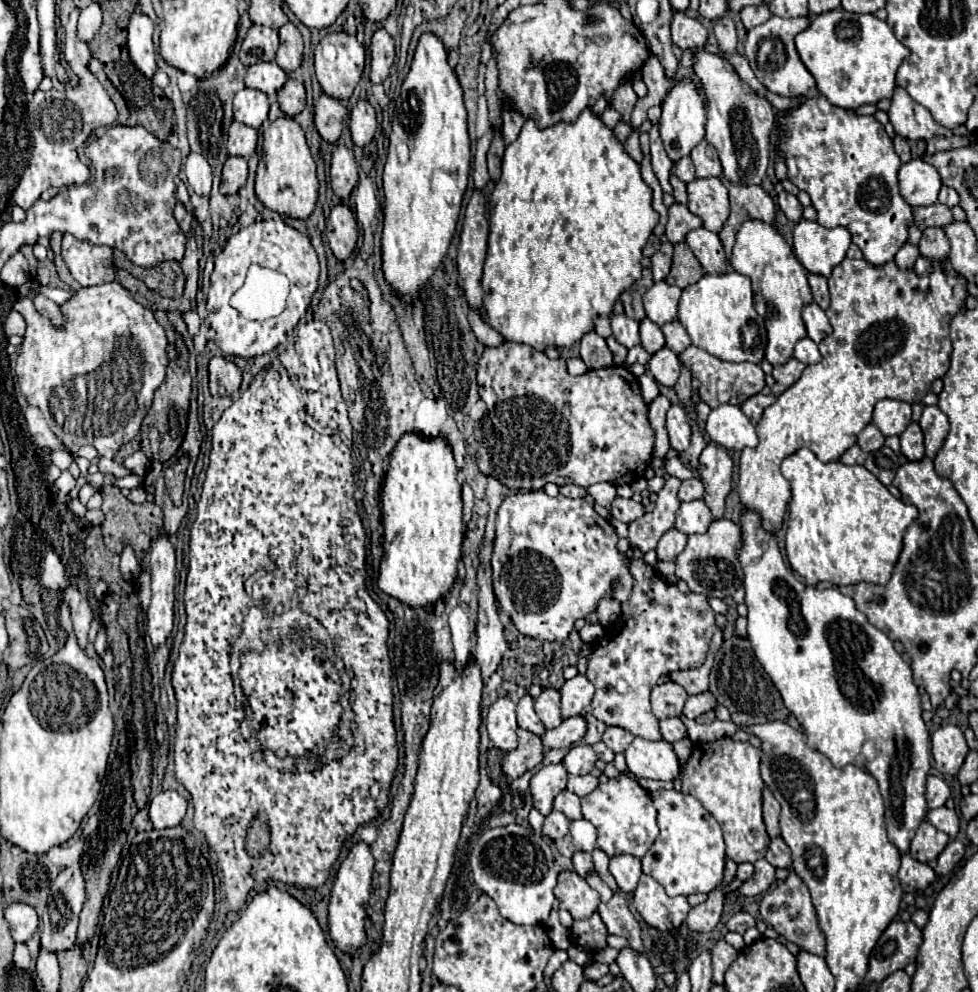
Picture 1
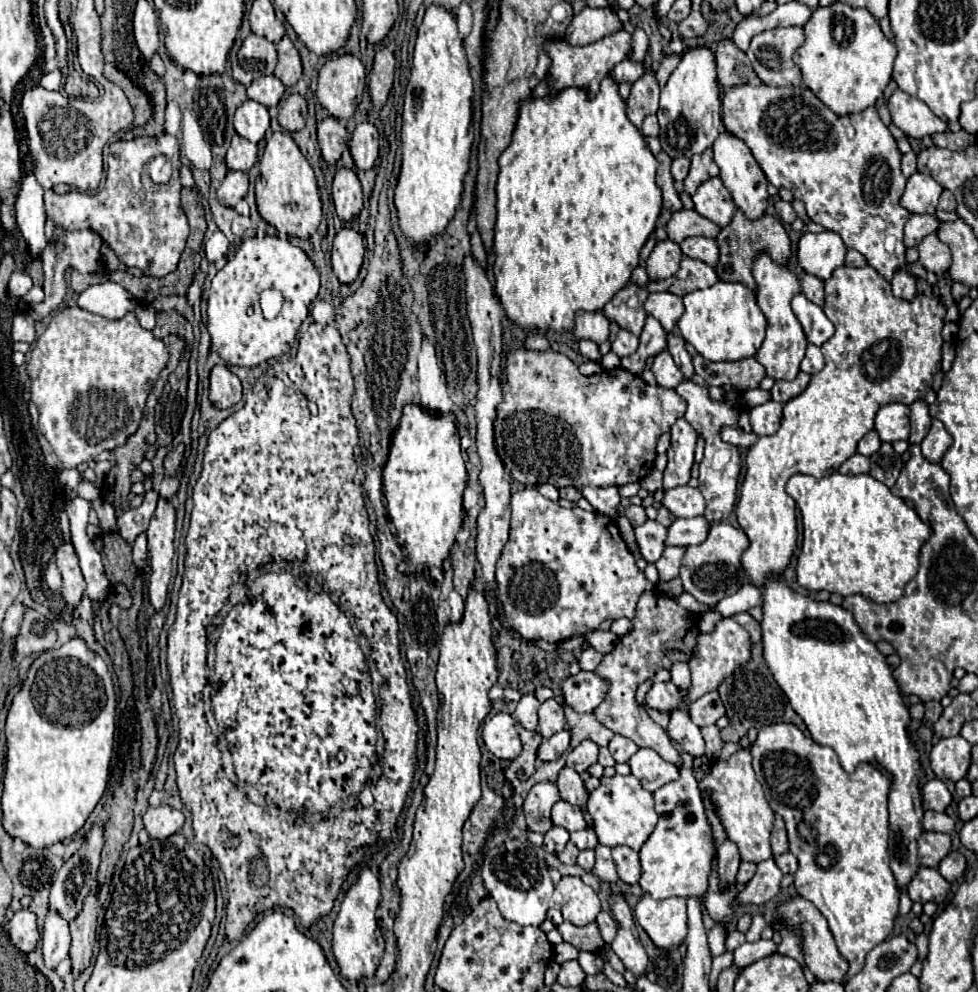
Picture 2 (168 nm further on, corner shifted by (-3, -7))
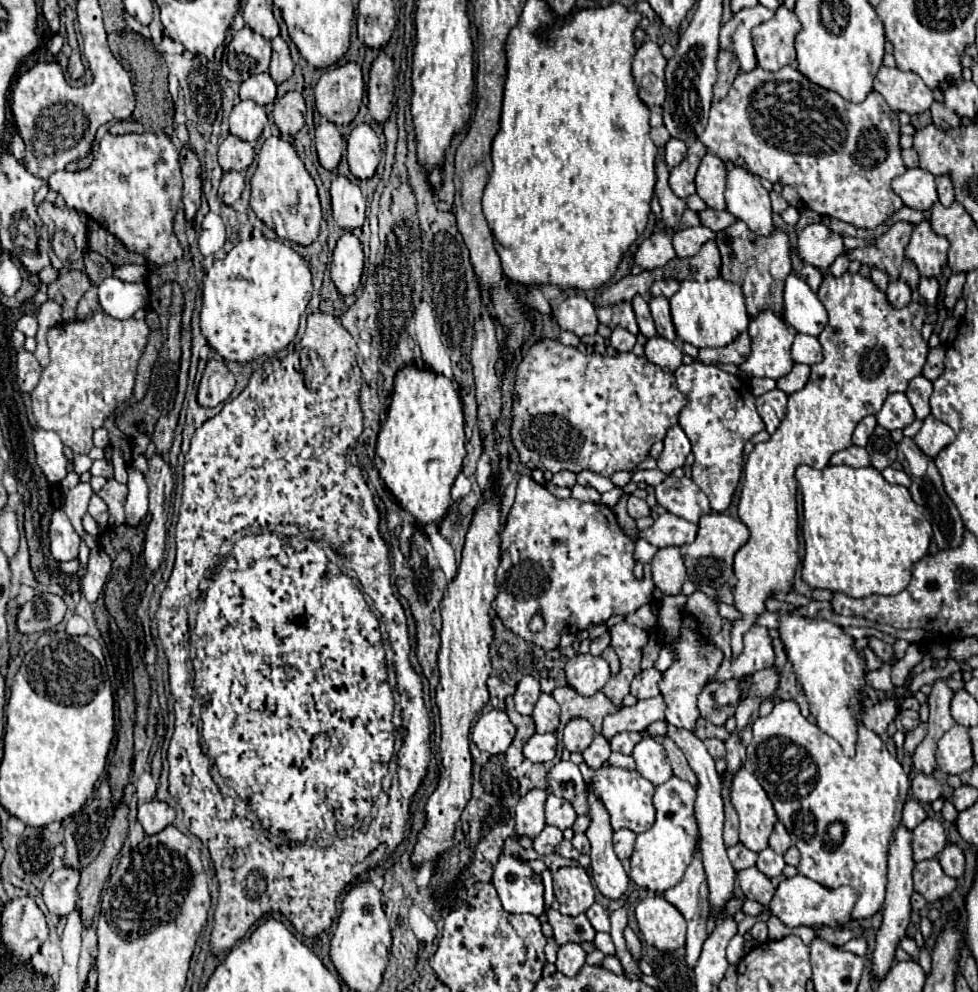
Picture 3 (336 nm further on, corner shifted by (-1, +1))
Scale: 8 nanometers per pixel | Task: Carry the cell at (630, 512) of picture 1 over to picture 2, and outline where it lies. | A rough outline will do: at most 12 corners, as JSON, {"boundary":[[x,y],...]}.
{"boundary":[[629,505],[625,517],[633,527],[647,521],[641,505]]}

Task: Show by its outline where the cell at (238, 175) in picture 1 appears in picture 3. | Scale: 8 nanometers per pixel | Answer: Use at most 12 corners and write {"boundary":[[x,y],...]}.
{"boundary":[[227,171],[219,199],[233,205],[243,191],[243,173]]}

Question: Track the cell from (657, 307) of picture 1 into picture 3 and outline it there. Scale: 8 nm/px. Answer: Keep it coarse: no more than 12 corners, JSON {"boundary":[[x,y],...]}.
{"boundary":[[673,279],[655,281],[649,289],[651,297],[671,299],[679,291]]}

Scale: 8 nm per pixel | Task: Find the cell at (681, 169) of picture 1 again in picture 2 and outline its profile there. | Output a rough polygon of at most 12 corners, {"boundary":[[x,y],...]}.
{"boundary":[[687,157],[673,159],[671,175],[675,181],[681,181],[689,173]]}

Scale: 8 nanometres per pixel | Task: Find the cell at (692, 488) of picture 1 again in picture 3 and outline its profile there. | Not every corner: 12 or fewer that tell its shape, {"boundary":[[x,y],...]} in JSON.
{"boundary":[[689,477],[655,487],[661,507],[691,523],[711,513],[707,495]]}

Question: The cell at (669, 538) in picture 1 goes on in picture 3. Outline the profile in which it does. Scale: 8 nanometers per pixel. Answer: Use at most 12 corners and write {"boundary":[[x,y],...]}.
{"boundary":[[663,547],[651,561],[663,595],[679,595],[685,565],[679,547]]}

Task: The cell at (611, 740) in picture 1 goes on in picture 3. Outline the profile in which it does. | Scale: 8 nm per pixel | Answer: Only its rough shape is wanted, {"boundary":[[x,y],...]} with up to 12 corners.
{"boundary":[[617,733],[611,749],[631,755],[641,741],[641,733]]}

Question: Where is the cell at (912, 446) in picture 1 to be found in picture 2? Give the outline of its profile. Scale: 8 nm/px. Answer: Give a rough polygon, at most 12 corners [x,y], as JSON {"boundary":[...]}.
{"boundary":[[919,399],[909,405],[911,437],[921,443],[931,425],[929,405]]}

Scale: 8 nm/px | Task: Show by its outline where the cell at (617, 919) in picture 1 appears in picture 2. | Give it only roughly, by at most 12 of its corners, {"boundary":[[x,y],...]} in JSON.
{"boundary":[[611,913],[597,915],[597,927],[605,943],[611,943],[617,933],[617,921]]}

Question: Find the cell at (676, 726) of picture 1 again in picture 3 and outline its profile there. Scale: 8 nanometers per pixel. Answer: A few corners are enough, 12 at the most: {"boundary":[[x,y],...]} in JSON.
{"boundary":[[683,617],[659,683],[667,723],[693,731],[697,695],[723,653]]}

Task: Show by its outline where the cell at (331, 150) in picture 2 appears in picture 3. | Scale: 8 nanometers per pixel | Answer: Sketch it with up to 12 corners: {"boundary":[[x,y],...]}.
{"boundary":[[335,123],[315,129],[319,163],[333,171],[347,147]]}

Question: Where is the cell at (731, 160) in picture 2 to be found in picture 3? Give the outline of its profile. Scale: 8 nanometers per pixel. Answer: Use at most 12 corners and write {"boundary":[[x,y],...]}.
{"boundary":[[727,161],[727,211],[751,231],[773,231],[769,191]]}

